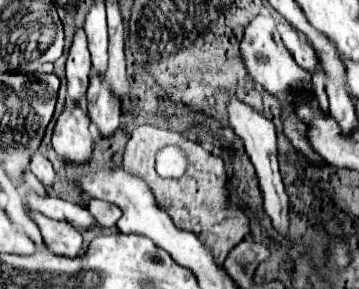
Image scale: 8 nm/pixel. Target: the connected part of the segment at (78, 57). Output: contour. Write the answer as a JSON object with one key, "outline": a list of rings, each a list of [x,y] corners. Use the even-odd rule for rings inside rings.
{"outline":[[[77,28],[73,36],[73,44],[69,48],[69,58],[67,58],[67,96],[71,100],[83,98],[89,86],[89,74],[91,74],[91,64],[89,64],[85,30]]]}

